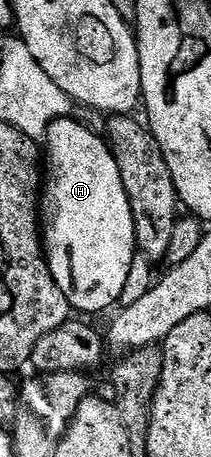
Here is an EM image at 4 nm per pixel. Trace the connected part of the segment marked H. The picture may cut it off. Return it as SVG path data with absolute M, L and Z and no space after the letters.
M73 115L67 117L61 117L55 123L51 123L51 127L48 129L48 131L45 132L45 136L43 138L43 157L44 160L47 162L47 172L44 174L43 177L43 196L40 198L39 201L39 224L43 234L43 248L45 250L45 262L49 265L49 270L51 271L51 275L55 279L55 283L59 283L59 291L63 291L63 295L67 295L67 299L69 300L70 310L77 312L78 309L78 311L81 312L78 314L87 315L83 313L101 313L104 311L104 309L111 308L113 304L116 306L118 302L120 302L121 296L123 295L123 287L126 286L127 275L130 274L132 259L137 254L138 247L137 247L137 240L135 239L135 219L131 215L131 203L127 199L127 191L123 187L123 175L119 175L119 163L115 159L113 150L110 149L108 140L106 140L106 138L102 136L102 134L100 137L99 134L92 133L92 131L89 130L87 126L80 125L80 123L77 122L75 118L76 116Z

